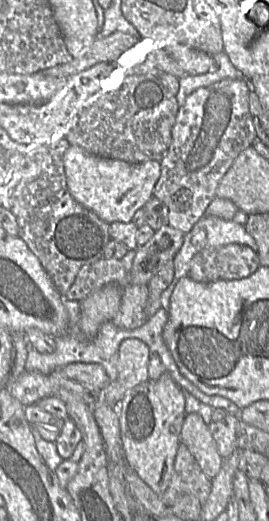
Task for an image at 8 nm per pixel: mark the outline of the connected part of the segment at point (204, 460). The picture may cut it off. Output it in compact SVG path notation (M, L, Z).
M191 413L185 417L180 442L189 449L208 477L213 478L220 472L224 458L218 452L208 423L199 414Z

